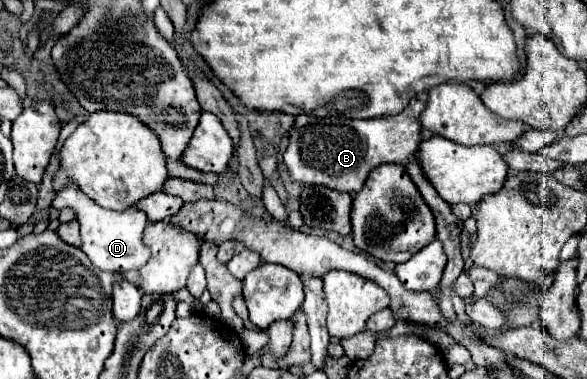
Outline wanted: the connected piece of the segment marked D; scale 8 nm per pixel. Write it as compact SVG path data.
M72 184L54 198L52 206L58 210L64 206L76 210L80 222L80 234L82 234L82 250L86 252L86 256L92 260L96 268L106 272L128 272L128 270L140 270L144 262L150 260L150 250L142 242L142 234L148 218L144 218L144 214L136 210L136 206L124 212L104 210L96 206L96 202L90 202L90 198L84 198L84 194L80 194L80 190Z

